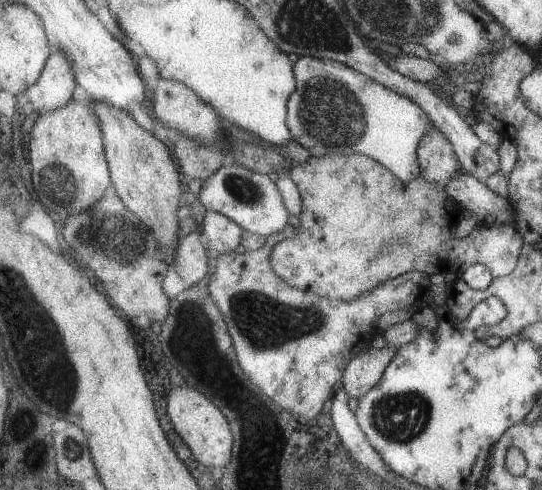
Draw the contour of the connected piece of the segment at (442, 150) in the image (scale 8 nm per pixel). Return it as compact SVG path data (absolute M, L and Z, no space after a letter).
M435 127L429 129L429 133L421 140L418 154L421 175L431 183L448 183L463 170L453 143Z

